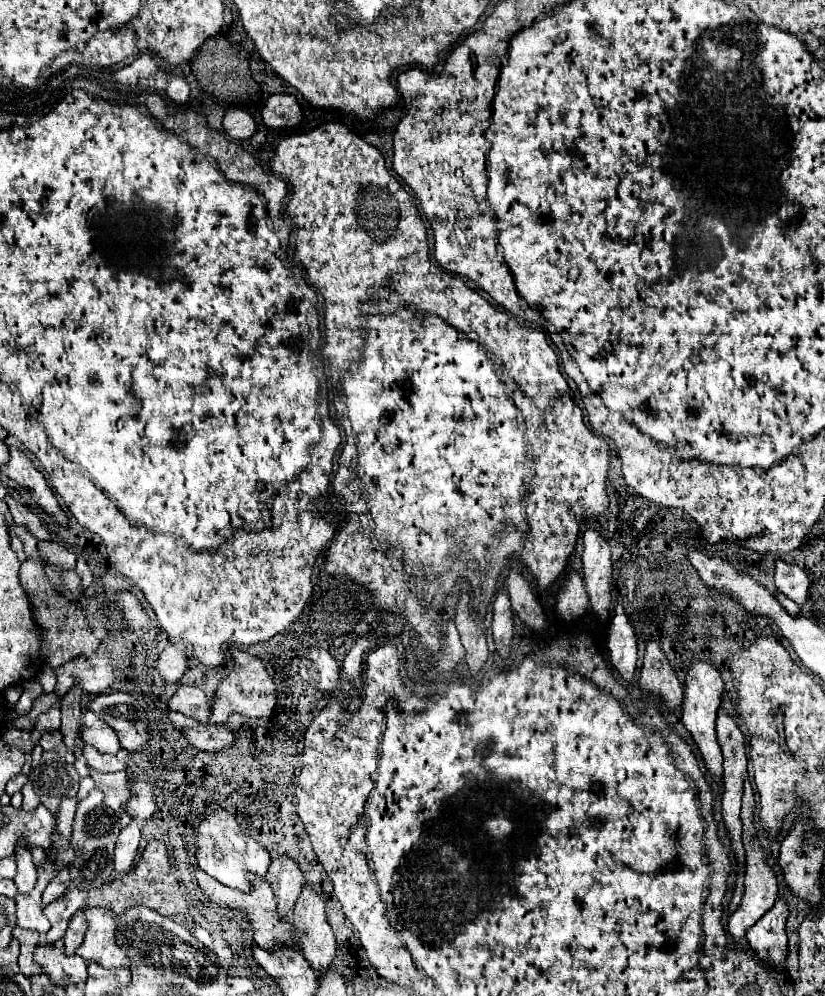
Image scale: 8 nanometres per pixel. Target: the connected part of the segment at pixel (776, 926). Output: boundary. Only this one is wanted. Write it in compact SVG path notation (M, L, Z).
M780 897L776 905L746 933L750 949L774 971L784 971L786 965L788 955L788 939L784 931L786 917L788 917L786 899Z

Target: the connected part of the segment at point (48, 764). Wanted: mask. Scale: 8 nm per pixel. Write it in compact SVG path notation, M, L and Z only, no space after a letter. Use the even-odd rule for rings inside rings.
M44 751L38 767L34 769L32 787L40 797L40 803L52 813L60 807L62 799L78 793L78 773L62 755Z

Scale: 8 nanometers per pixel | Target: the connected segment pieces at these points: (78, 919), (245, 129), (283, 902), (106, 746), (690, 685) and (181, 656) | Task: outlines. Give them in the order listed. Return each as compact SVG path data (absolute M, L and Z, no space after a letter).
M78 911L72 915L68 923L68 929L64 935L64 953L72 955L78 949L78 945L82 943L84 935L86 935L86 919L82 917L82 911Z
M230 109L224 115L222 125L224 125L226 135L230 135L232 139L248 139L256 131L256 123L254 123L252 115L242 109Z
M278 857L270 863L268 877L270 877L270 887L272 887L276 903L278 903L278 915L286 917L288 911L294 907L304 883L306 883L304 875L292 859Z
M90 711L84 713L78 737L82 739L82 743L94 745L100 753L114 755L114 753L120 751L118 737L114 737L112 729L96 713L90 713Z
M698 661L696 665L690 667L688 677L686 677L686 695L682 703L682 723L690 731L700 755L704 757L706 769L712 773L714 781L718 783L722 781L722 753L716 741L716 717L718 717L722 691L724 691L724 683L714 665L710 665L708 661Z
M170 645L166 647L156 661L158 673L162 675L162 679L166 683L176 683L180 681L180 677L184 675L188 665L188 657L186 657L186 647L184 645Z

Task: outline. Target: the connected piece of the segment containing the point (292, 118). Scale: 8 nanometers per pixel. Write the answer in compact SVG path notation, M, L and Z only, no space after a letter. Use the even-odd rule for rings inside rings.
M280 93L268 97L262 109L262 117L268 127L294 127L304 119L298 99L294 95Z

